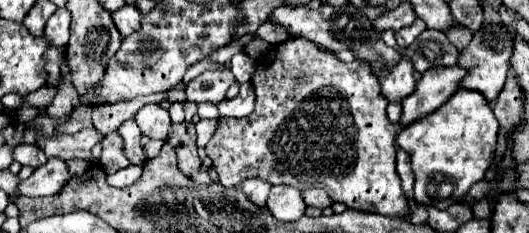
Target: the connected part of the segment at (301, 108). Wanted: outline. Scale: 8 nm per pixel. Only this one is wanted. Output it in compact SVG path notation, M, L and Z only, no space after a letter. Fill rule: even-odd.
M288 38L286 42L272 46L262 58L256 60L256 72L252 76L252 88L256 94L256 110L246 118L222 118L220 116L218 128L206 146L206 154L212 158L212 168L216 170L220 184L224 188L240 186L248 178L262 178L270 184L286 184L286 186L300 188L300 190L322 188L328 192L328 196L334 202L342 202L354 210L366 210L366 212L376 212L376 214L384 214L384 216L406 216L408 214L408 202L406 202L406 196L402 192L400 178L396 172L396 142L394 142L396 126L388 120L388 114L386 114L388 100L384 100L384 94L380 94L380 80L372 72L372 68L368 68L368 64L364 64L362 60L354 60L354 62L346 64L346 62L338 60L332 52L324 52L324 50L316 48L306 38Z

